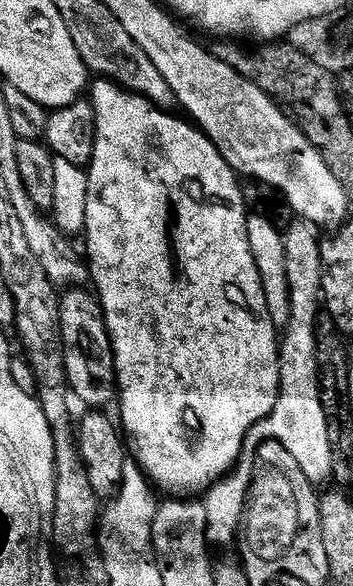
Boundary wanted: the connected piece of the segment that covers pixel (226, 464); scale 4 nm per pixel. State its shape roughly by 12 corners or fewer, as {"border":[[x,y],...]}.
{"border":[[92,80],[83,255],[158,492],[281,387],[238,176]]}

